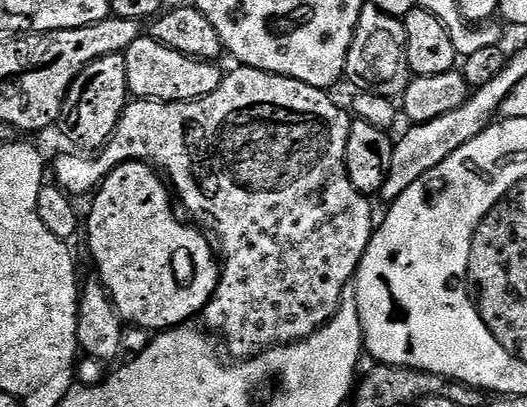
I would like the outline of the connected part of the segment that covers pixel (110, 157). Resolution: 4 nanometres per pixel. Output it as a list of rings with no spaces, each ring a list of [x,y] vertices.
[[[237,67],[234,73],[226,72],[222,76],[219,87],[215,91],[211,91],[211,95],[200,97],[194,101],[130,100],[126,104],[125,110],[121,112],[121,118],[109,142],[102,145],[100,150],[92,155],[82,155],[77,151],[69,151],[73,153],[63,154],[54,165],[52,162],[51,177],[66,193],[80,199],[84,193],[90,192],[89,194],[92,194],[104,181],[105,176],[114,167],[123,164],[125,161],[143,161],[160,170],[167,178],[176,200],[180,204],[182,201],[185,204],[186,211],[194,217],[190,218],[198,226],[208,230],[215,241],[215,236],[217,236],[218,242],[216,241],[216,244],[219,246],[219,253],[223,258],[223,264],[220,266],[221,279],[217,283],[216,291],[213,292],[213,298],[205,304],[203,318],[205,317],[206,323],[204,322],[204,324],[218,338],[221,336],[225,340],[225,345],[229,348],[230,355],[228,354],[228,356],[230,358],[248,359],[257,357],[265,350],[272,349],[273,346],[287,345],[293,341],[308,338],[331,320],[340,305],[345,285],[356,278],[357,268],[360,267],[363,255],[369,246],[369,240],[373,237],[375,217],[373,221],[373,209],[369,206],[370,198],[366,194],[360,193],[351,183],[345,166],[351,117],[346,110],[345,114],[329,96],[330,94],[324,89],[316,89],[307,83],[296,81],[290,77],[280,77],[277,73],[268,73],[262,69]]]

